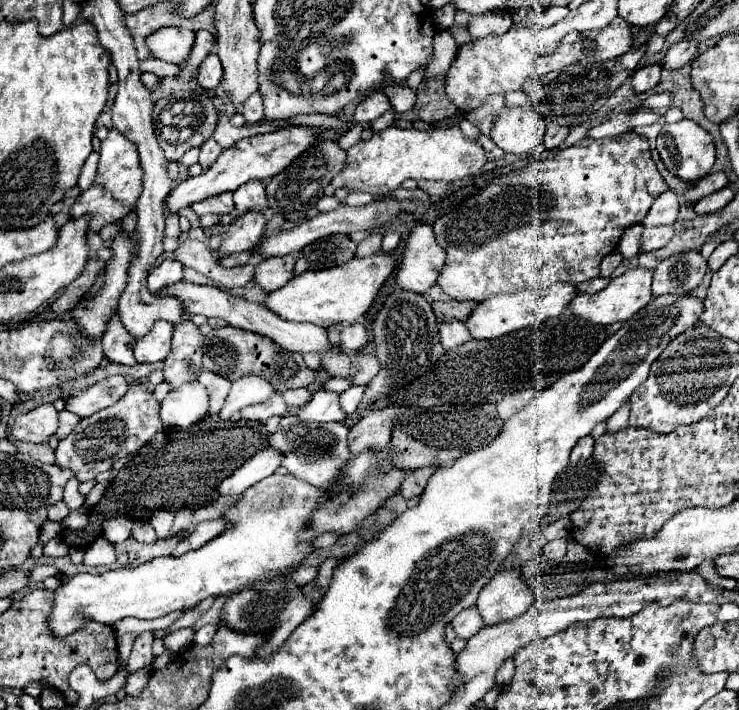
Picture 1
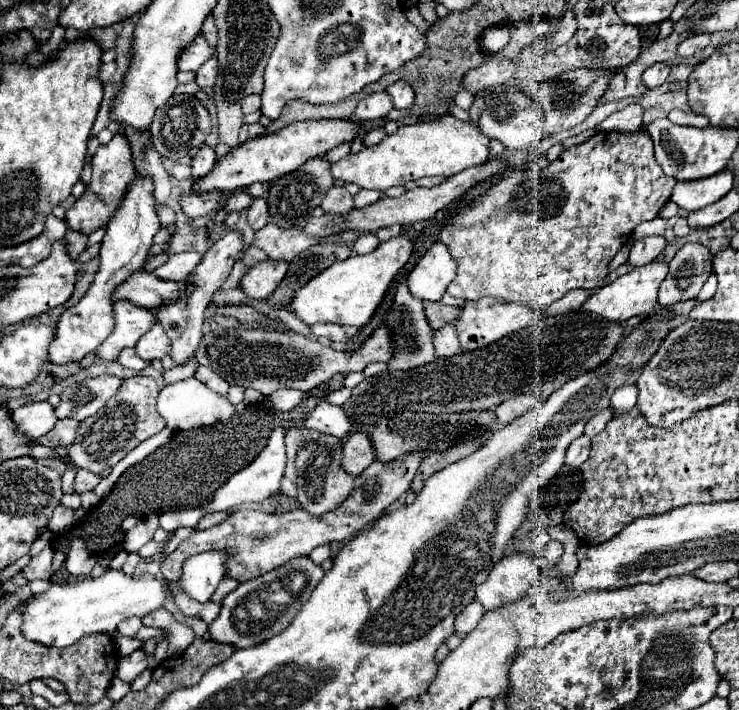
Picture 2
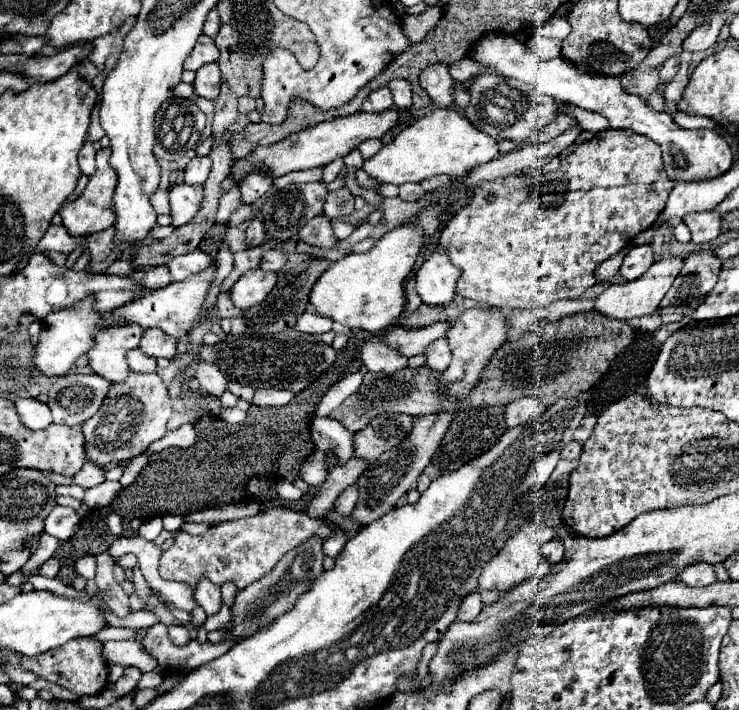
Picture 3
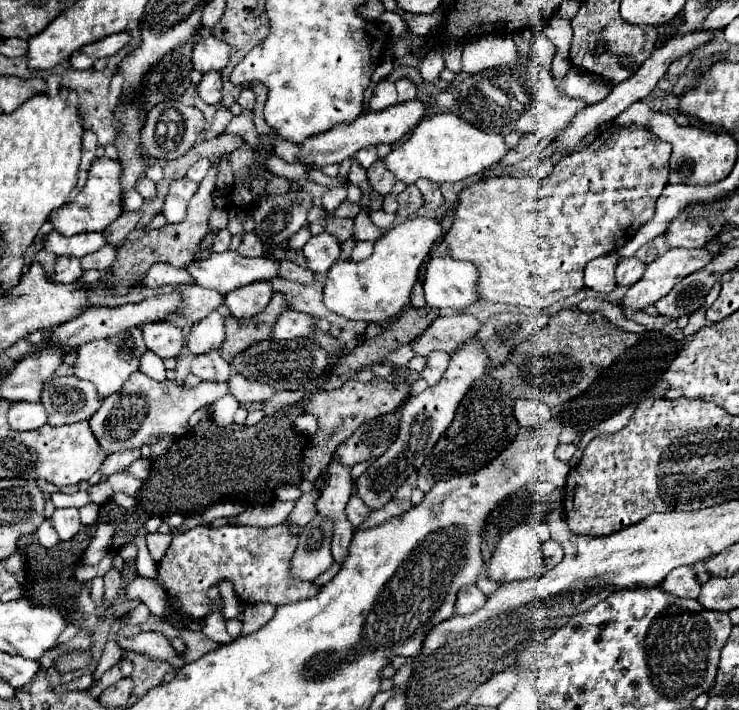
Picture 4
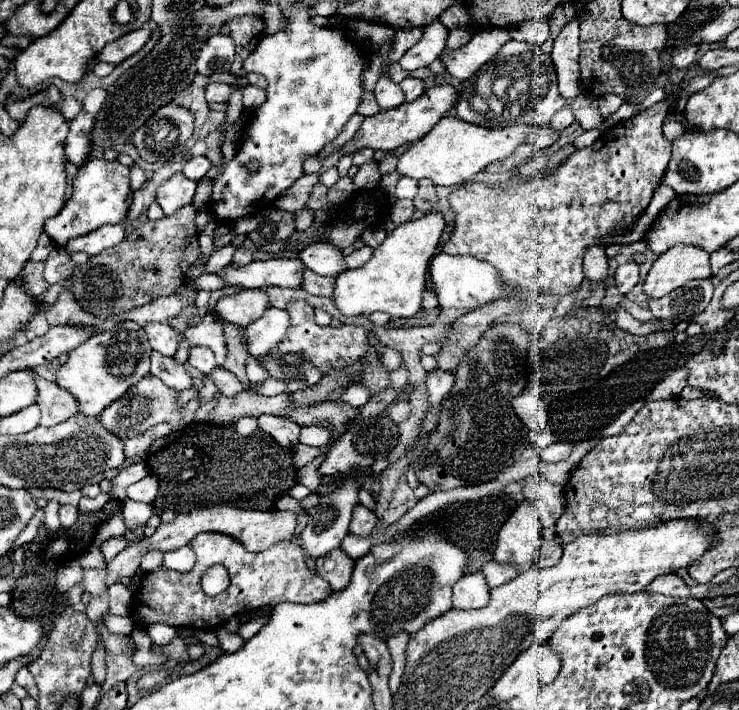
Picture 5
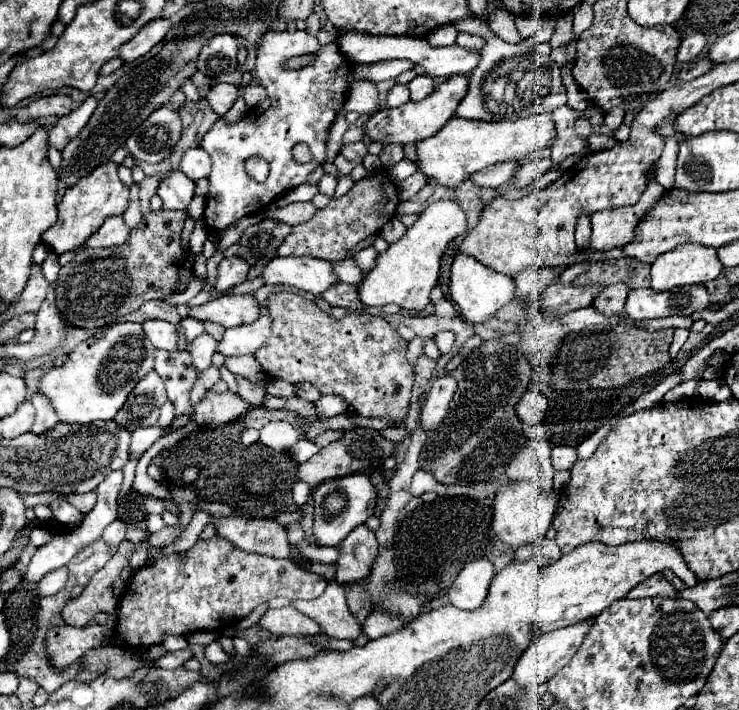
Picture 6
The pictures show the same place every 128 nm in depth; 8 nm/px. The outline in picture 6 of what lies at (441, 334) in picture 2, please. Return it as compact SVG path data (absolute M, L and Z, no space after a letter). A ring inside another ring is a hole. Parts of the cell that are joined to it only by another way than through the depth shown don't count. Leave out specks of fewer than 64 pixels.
M450 374L434 380L434 384L432 384L432 388L424 400L422 414L420 414L420 426L426 432L434 432L440 428L440 424L448 416L450 400L452 400L456 388L458 388L458 384Z

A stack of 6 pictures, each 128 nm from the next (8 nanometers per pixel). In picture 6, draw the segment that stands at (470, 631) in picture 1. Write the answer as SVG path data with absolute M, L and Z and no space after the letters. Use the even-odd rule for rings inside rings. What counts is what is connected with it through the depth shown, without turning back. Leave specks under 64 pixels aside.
M488 558L468 562L448 588L450 604L460 610L476 610L484 602L494 574L494 564Z

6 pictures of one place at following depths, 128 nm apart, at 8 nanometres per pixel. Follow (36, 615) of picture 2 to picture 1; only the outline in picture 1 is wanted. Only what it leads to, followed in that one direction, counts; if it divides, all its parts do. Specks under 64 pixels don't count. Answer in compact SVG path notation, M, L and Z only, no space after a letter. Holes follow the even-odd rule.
M366 450L360 456L350 458L338 484L330 490L318 490L290 474L272 474L242 494L240 502L224 514L224 518L232 522L232 528L210 540L206 546L178 558L154 558L136 568L116 568L102 574L76 574L54 590L54 604L48 616L52 636L70 636L88 622L112 626L128 616L150 620L174 610L188 610L208 596L230 596L232 592L248 588L248 582L270 570L284 570L302 562L312 552L312 542L300 542L300 534L312 512L340 492L356 492L368 470L378 468L386 472L392 466L388 458L390 454L386 450Z

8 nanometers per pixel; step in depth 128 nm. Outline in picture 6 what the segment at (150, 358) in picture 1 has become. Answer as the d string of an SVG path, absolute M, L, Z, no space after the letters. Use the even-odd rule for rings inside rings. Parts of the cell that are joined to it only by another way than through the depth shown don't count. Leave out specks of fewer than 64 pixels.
M146 320L142 324L148 340L160 350L174 350L178 344L178 330L174 324L164 320Z

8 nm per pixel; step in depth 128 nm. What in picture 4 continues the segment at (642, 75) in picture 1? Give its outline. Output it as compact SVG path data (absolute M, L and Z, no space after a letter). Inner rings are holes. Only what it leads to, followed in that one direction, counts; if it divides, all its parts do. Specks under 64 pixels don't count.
M686 54L686 56L678 58L678 60L674 60L674 62L670 64L670 68L668 68L668 76L682 76L682 74L688 70L692 58L694 58L692 54Z

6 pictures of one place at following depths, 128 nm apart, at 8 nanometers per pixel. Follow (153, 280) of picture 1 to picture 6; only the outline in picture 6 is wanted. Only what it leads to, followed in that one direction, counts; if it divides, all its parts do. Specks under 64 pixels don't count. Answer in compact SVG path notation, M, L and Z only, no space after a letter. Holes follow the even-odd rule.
M302 256L302 258L274 258L266 268L262 278L266 280L266 284L286 284L286 286L294 286L298 290L304 292L312 292L314 296L324 294L328 288L332 288L334 284L338 284L338 276L334 274L332 264L328 264L326 260L320 258L312 258L312 256Z

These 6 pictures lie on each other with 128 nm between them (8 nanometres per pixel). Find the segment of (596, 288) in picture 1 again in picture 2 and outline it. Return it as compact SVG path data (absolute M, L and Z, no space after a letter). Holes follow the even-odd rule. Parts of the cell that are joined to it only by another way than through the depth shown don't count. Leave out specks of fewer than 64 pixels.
M574 290L574 292L568 292L564 298L552 302L542 314L544 314L544 316L554 316L554 314L562 314L562 312L578 310L590 294L592 294L590 290Z

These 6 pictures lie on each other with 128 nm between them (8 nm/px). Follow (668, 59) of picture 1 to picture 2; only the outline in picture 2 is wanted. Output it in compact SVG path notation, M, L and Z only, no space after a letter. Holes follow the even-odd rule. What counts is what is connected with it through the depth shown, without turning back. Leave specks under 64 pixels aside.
M710 34L690 36L690 38L686 38L686 40L678 46L678 56L680 56L680 58L692 58L696 52L704 50L708 44L710 44Z

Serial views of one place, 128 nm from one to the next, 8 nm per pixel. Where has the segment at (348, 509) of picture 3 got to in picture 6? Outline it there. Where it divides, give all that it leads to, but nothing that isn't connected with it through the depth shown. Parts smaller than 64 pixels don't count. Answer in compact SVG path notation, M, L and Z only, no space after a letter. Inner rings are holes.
M358 526L356 530L352 530L348 534L348 538L344 538L338 546L338 560L336 560L336 580L362 580L366 578L370 572L372 572L372 566L376 562L376 556L378 556L378 542L376 542L376 536L372 530L368 530L368 526Z

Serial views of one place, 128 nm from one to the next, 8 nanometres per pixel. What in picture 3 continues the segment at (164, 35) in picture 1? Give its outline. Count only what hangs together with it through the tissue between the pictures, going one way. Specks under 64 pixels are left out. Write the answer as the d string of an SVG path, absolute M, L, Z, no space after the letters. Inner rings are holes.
M202 34L200 40L196 42L194 50L190 52L190 58L188 58L188 70L194 70L194 72L196 72L196 70L202 68L204 64L212 64L212 62L216 62L218 56L220 56L220 52L218 52L214 40Z

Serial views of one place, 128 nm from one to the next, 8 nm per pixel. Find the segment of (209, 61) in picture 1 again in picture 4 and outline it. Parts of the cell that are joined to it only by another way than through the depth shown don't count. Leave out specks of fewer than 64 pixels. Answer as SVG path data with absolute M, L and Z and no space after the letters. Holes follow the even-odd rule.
M208 72L202 76L200 84L198 84L198 94L206 104L220 104L220 96L222 96L222 76L220 72Z

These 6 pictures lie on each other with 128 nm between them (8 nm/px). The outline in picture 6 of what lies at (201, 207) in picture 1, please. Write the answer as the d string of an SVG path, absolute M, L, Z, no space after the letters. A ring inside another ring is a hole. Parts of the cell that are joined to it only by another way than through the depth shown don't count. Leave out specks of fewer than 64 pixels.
M170 172L158 186L158 196L164 202L166 210L186 210L194 198L194 182L184 176L184 172Z

